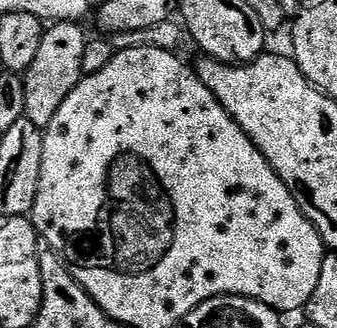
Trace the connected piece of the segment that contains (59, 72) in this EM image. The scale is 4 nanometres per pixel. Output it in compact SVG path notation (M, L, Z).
M54 22L46 30L43 41L39 41L39 53L35 61L23 72L26 89L26 111L24 119L31 125L47 128L55 121L55 113L59 113L59 105L67 101L67 97L77 88L83 76L83 49L87 42L87 34L80 22Z

